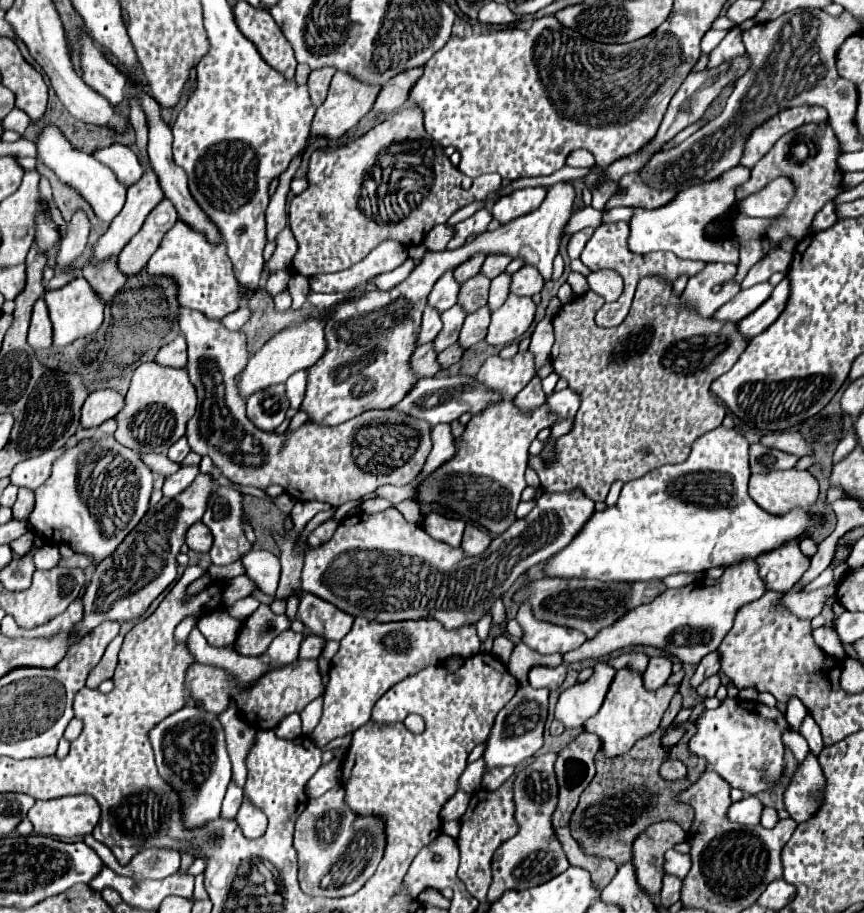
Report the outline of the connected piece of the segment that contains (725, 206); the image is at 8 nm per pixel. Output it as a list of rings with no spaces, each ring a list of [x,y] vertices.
[[[733,167],[723,173],[715,183],[701,183],[679,191],[677,197],[665,207],[643,211],[635,209],[633,219],[629,221],[629,247],[639,255],[651,251],[671,251],[681,259],[691,261],[725,261],[739,265],[739,245],[737,243],[709,243],[703,235],[707,223],[723,217],[735,203],[735,189],[749,179],[747,167]]]

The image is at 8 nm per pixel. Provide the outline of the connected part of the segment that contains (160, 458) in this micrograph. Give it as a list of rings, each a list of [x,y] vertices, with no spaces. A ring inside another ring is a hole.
[[[138,452],[138,455],[154,473],[162,474],[165,477],[177,472],[181,467],[169,460],[164,454]]]

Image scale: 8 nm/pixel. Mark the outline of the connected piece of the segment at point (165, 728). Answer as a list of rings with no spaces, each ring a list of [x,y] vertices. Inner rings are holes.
[[[197,705],[183,707],[153,727],[149,739],[161,777],[177,789],[183,801],[183,819],[187,827],[197,827],[217,819],[225,789],[231,781],[231,759],[225,747],[223,725],[217,721],[217,715],[203,711]]]

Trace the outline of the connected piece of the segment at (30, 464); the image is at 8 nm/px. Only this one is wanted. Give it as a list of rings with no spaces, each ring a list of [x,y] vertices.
[[[67,447],[57,449],[57,451],[45,451],[39,457],[19,463],[11,473],[11,483],[17,487],[27,487],[27,489],[35,491],[39,485],[43,485],[47,481],[47,477],[51,475],[53,459],[57,459],[65,449]]]

